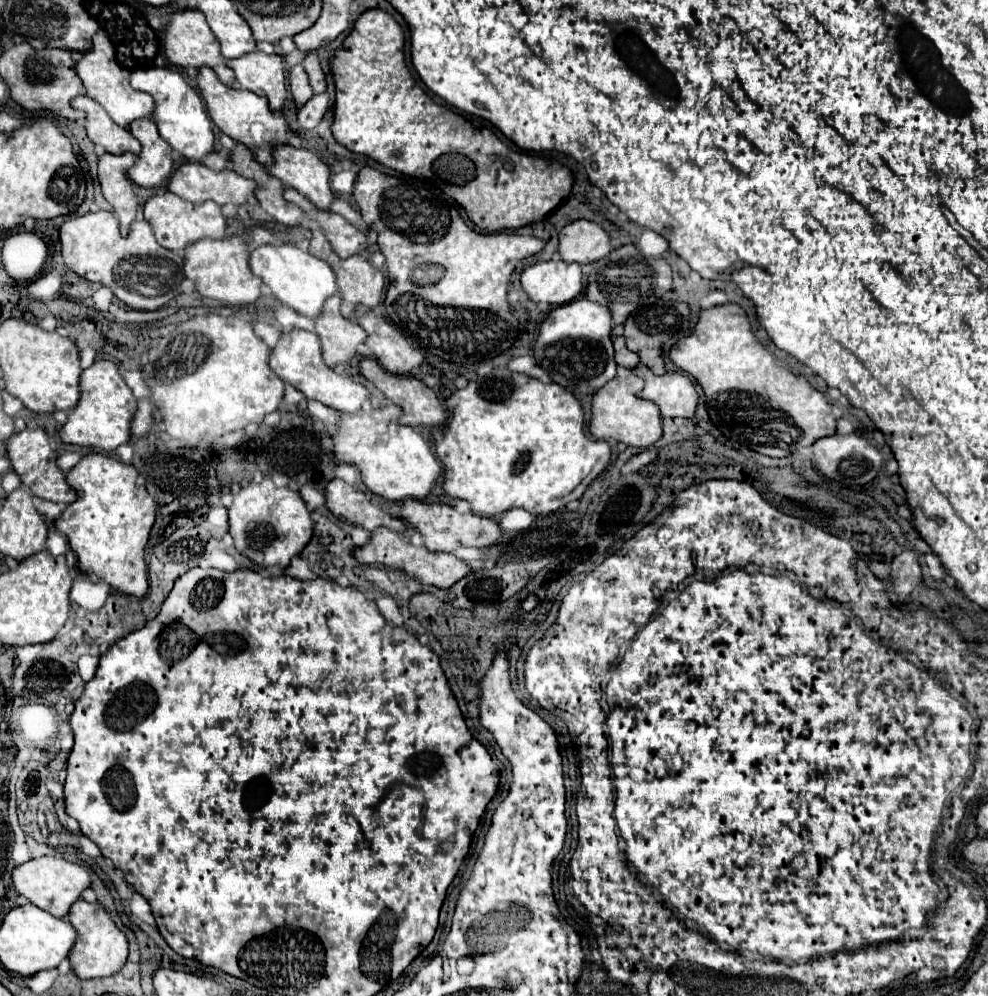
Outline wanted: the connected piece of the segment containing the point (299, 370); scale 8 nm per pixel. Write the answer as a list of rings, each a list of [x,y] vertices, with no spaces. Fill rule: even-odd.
[[[293,330],[289,334],[283,334],[277,346],[271,352],[271,370],[285,380],[287,384],[301,390],[309,400],[317,400],[329,408],[335,408],[339,412],[357,414],[361,412],[363,402],[369,400],[369,390],[357,382],[353,382],[349,376],[339,376],[333,368],[329,368],[321,358],[321,342],[317,334],[305,332],[305,330]]]

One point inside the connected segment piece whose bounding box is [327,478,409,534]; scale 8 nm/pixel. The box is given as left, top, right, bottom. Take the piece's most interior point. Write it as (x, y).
(344, 501)

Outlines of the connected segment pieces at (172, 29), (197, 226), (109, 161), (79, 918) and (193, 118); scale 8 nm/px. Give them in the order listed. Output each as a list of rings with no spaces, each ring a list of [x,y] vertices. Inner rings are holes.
[[[183,10],[183,12],[173,14],[171,22],[167,24],[167,32],[165,32],[165,54],[177,68],[199,70],[203,66],[209,66],[217,72],[221,82],[225,82],[227,86],[235,84],[235,74],[225,64],[225,58],[221,56],[221,46],[219,46],[215,34],[211,32],[211,28],[207,26],[205,16],[199,10]]]
[[[163,192],[153,198],[149,198],[143,206],[145,220],[153,226],[157,242],[167,250],[183,250],[185,246],[201,240],[201,238],[215,238],[223,240],[227,222],[221,214],[221,208],[215,202],[203,202],[203,204],[191,204],[187,200],[181,200],[173,192]]]
[[[131,152],[125,154],[105,154],[99,158],[99,182],[103,188],[105,200],[115,208],[115,214],[121,222],[121,234],[129,234],[129,226],[137,216],[137,184],[129,178],[129,168],[135,164],[137,156]]]
[[[77,900],[71,910],[69,910],[69,922],[73,924],[73,928],[77,930],[77,942],[73,946],[73,950],[69,952],[69,960],[73,966],[73,972],[79,978],[103,978],[103,976],[113,976],[115,972],[119,972],[125,966],[127,960],[127,952],[129,952],[129,944],[125,934],[115,926],[115,922],[111,920],[109,912],[103,908],[103,904],[99,902],[85,902],[85,900]]]
[[[149,68],[149,70],[133,70],[131,72],[131,86],[135,90],[143,90],[153,96],[155,100],[155,114],[153,120],[159,128],[163,140],[171,144],[173,150],[183,154],[191,162],[203,162],[203,158],[213,152],[215,136],[211,118],[205,110],[201,96],[191,88],[177,70],[169,68]]]

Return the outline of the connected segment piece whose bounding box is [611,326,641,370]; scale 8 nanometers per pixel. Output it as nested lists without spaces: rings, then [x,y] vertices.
[[[615,326],[613,332],[611,332],[611,338],[613,338],[613,346],[615,346],[615,360],[617,360],[617,364],[627,368],[627,370],[635,370],[641,360],[639,360],[639,356],[635,352],[631,352],[627,348],[625,338],[623,338],[623,326]]]

